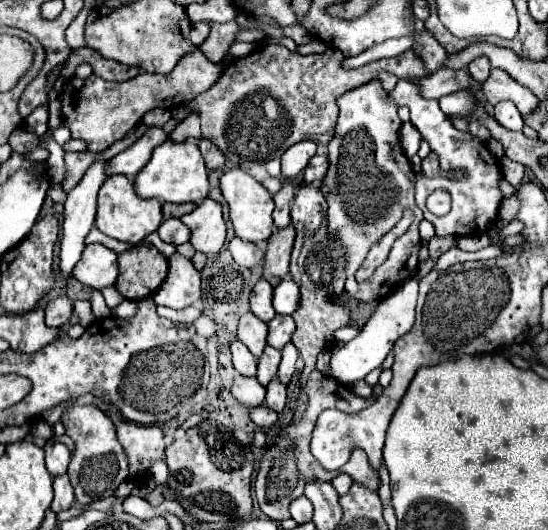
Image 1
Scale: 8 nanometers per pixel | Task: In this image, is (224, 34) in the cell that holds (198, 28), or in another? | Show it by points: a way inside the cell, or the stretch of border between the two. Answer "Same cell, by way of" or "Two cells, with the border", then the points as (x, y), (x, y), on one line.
Two cells, with the border (199, 48), (205, 42), (205, 39), (207, 39), (207, 37), (209, 36), (210, 29), (208, 22)

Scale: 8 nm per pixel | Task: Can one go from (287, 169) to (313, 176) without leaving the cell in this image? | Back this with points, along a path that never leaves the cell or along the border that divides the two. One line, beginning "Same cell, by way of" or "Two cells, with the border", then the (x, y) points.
Two cells, with the border (301, 176), (302, 172), (305, 170), (305, 167), (307, 167), (307, 165), (309, 164), (309, 161), (318, 153), (318, 150), (320, 148)

